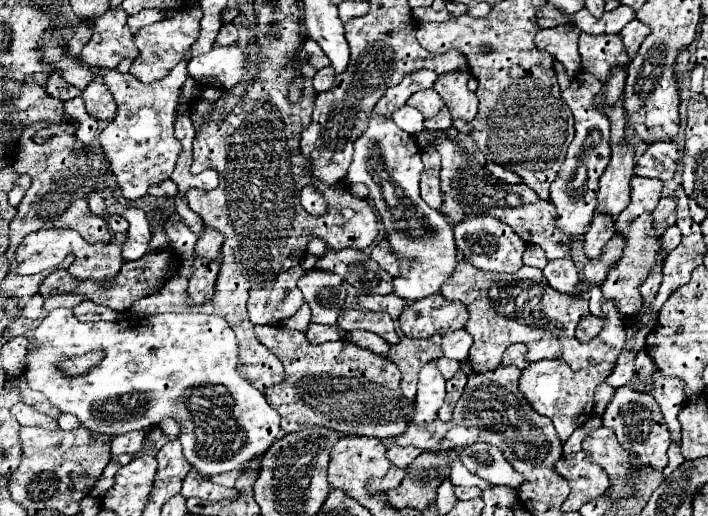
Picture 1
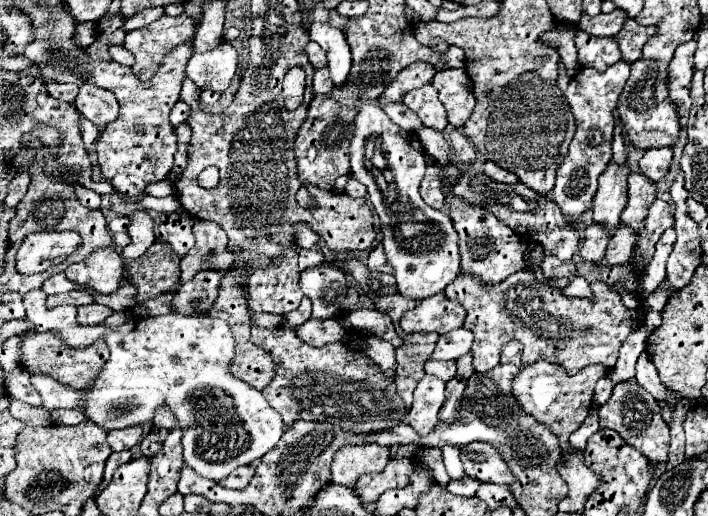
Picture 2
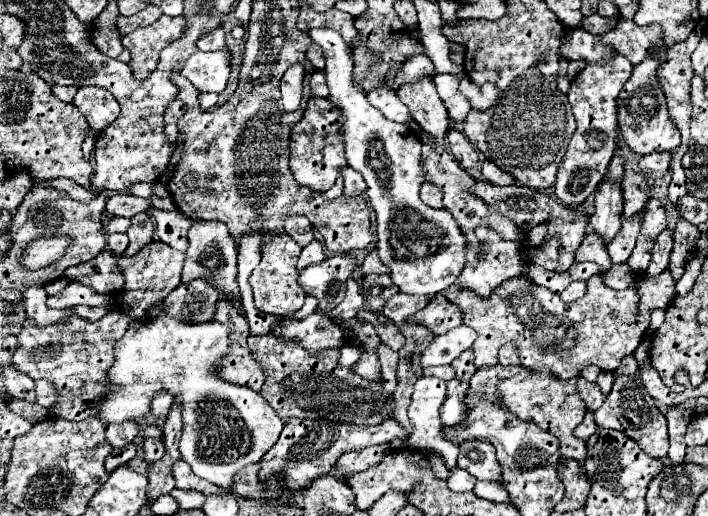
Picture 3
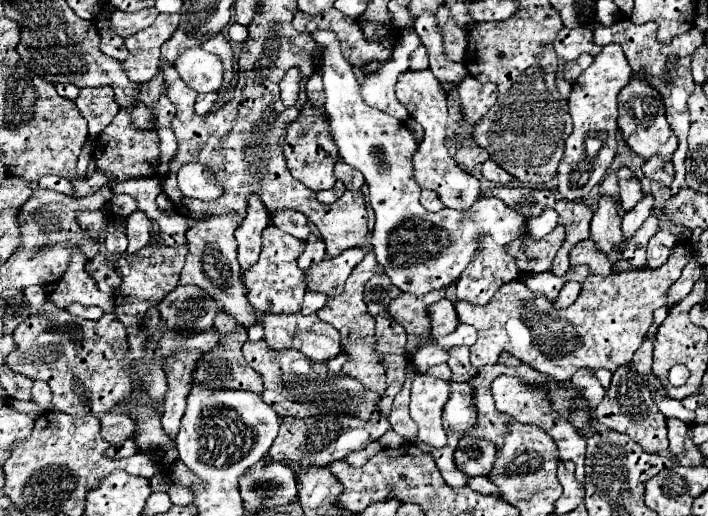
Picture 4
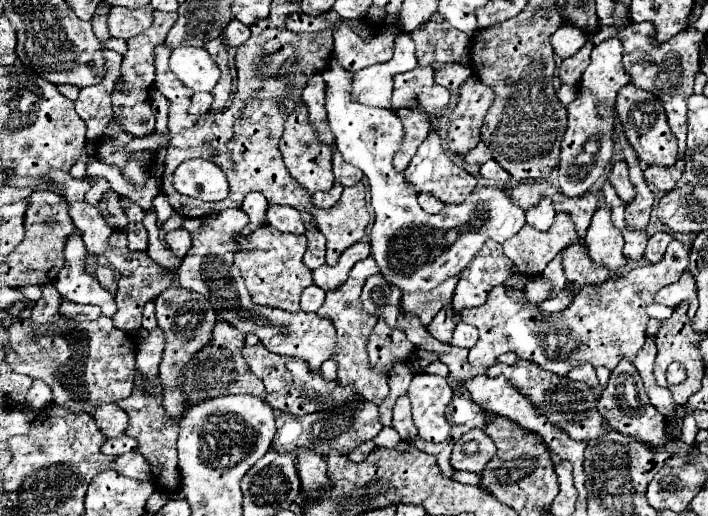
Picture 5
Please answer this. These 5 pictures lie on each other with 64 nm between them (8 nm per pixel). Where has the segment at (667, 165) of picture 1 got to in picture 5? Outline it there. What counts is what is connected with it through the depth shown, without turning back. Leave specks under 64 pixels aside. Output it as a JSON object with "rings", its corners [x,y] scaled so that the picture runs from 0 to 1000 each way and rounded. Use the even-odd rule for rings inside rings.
{"rings":[[[918,318],[910,326],[910,345],[918,360],[929,364],[929,368],[952,368],[952,360],[958,357],[963,341],[963,329],[949,322],[949,326],[941,326],[941,322],[929,322],[929,318]]]}

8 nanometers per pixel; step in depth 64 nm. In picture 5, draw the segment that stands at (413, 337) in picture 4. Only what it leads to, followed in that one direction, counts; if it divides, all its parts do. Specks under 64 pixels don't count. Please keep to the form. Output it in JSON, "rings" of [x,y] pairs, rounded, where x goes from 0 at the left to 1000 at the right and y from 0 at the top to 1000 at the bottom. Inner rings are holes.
{"rings":[[[647,535],[627,543],[627,550],[621,550],[619,558],[607,562],[607,566],[579,566],[579,570],[568,570],[565,578],[565,601],[571,609],[582,609],[588,612],[599,632],[605,632],[613,616],[613,609],[633,585],[638,585],[638,570],[641,558],[647,550]]]}

